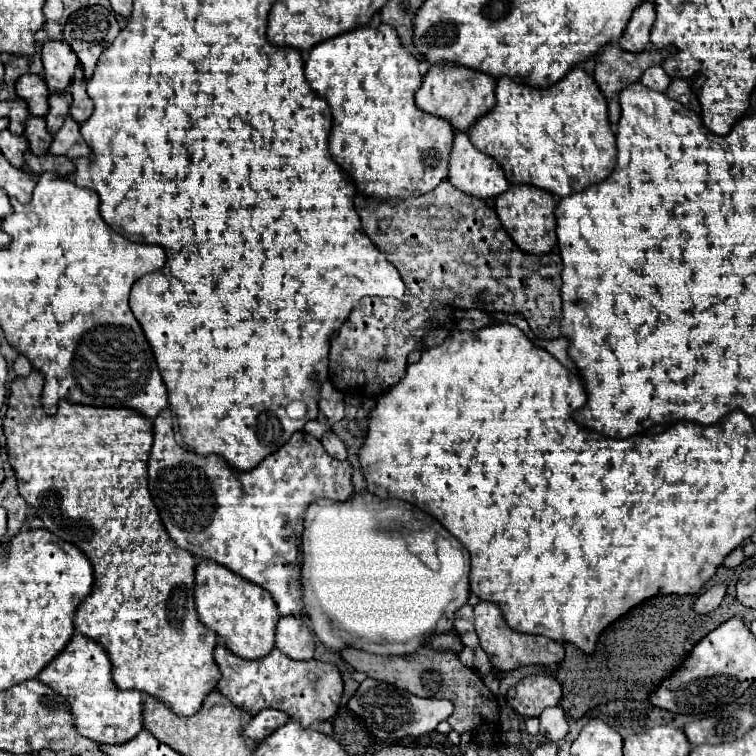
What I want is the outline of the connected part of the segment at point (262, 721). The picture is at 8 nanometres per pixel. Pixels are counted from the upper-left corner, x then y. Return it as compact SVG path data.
M263 710L259 714L253 716L253 720L249 722L249 726L245 728L245 734L257 742L265 740L273 730L277 730L279 726L287 724L289 716L281 710Z

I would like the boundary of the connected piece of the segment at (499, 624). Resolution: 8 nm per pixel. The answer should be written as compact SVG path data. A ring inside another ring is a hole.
M479 602L475 606L475 632L479 636L481 648L493 656L491 662L497 670L507 672L519 666L527 666L527 664L557 664L563 660L563 646L551 638L545 636L535 636L535 634L523 634L517 630L511 630L501 614L501 608L495 602Z

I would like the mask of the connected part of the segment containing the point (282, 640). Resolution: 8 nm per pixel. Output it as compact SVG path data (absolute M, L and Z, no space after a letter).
M285 616L277 624L275 648L293 660L311 660L315 652L315 640L303 618Z

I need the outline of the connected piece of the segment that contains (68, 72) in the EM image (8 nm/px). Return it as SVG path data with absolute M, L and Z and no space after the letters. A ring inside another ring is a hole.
M47 40L41 48L41 54L45 68L45 84L49 92L65 92L71 84L73 70L77 66L77 56L61 40Z

